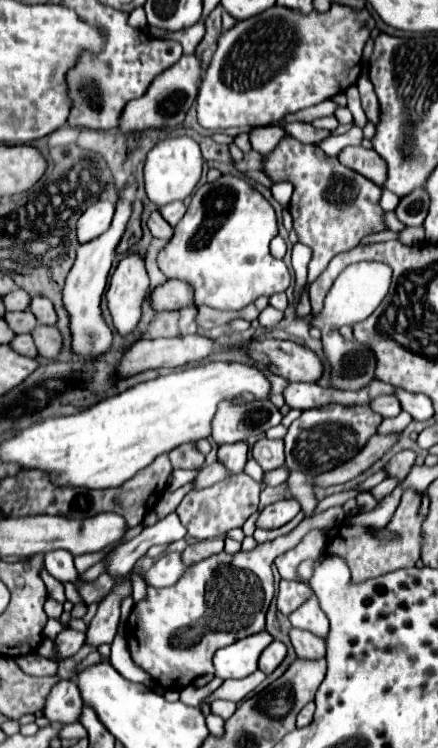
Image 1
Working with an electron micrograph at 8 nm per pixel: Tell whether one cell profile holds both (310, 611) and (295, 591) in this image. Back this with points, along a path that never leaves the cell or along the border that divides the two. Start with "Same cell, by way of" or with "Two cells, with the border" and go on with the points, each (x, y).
Two cells, with the border (289, 617), (289, 615), (292, 612), (294, 612), (294, 610), (297, 610), (307, 599), (309, 599), (309, 597), (313, 593)

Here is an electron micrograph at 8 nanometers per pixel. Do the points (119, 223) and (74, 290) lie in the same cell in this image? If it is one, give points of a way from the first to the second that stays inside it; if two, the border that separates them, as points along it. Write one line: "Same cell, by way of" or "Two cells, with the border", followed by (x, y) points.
Same cell, by way of (75, 290)

